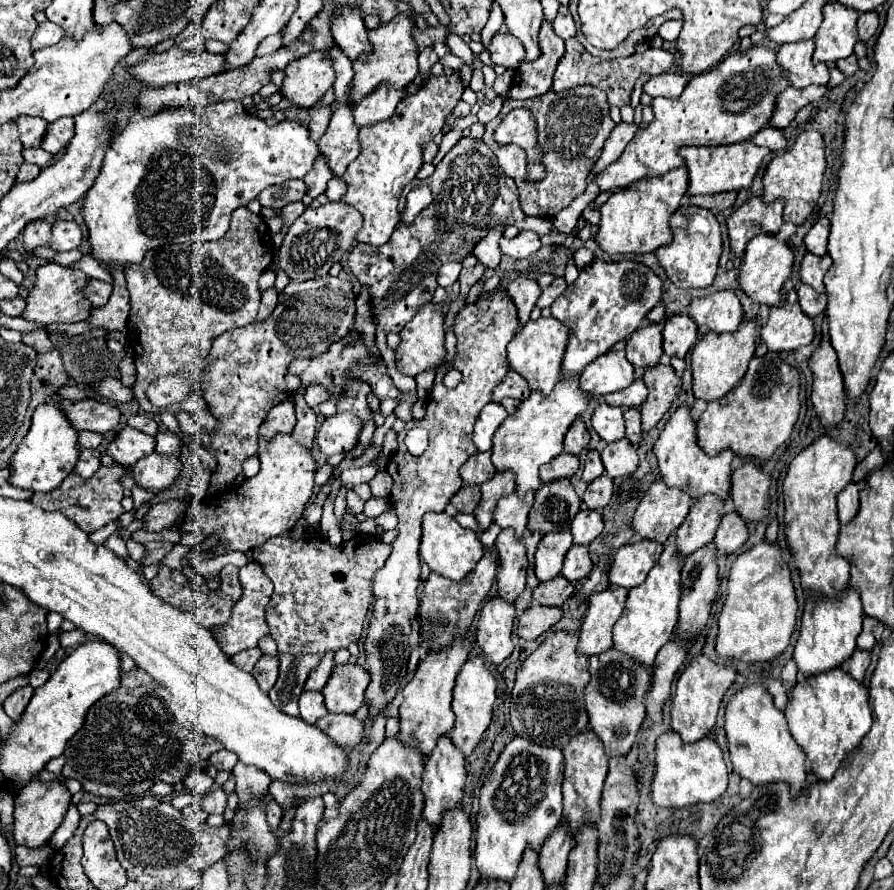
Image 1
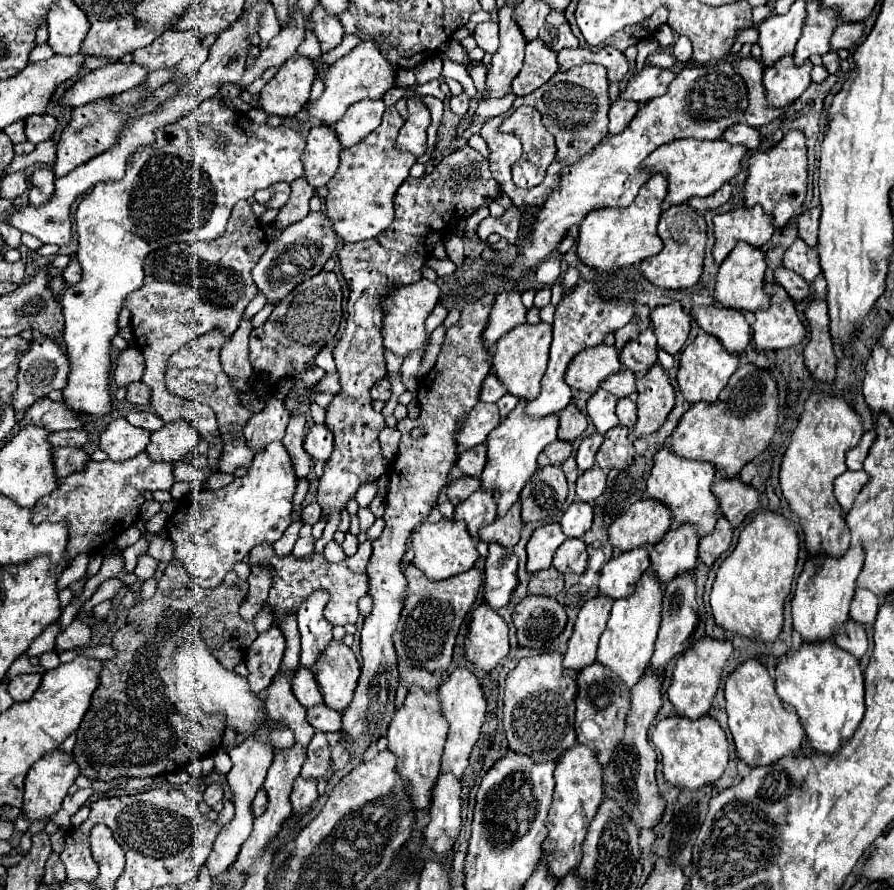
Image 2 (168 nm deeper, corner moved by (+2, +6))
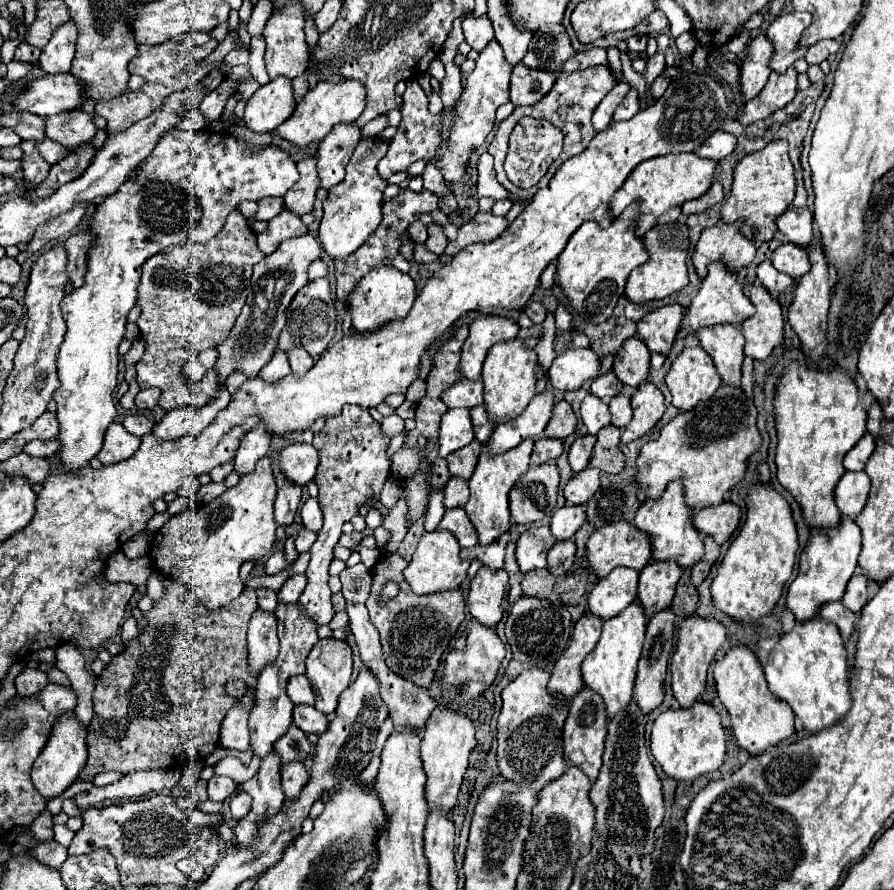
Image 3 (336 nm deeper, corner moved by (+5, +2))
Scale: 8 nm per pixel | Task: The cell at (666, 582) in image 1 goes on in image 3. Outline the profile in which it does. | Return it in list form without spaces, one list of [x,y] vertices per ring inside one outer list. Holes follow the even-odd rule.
[[[635,602],[633,606],[627,606],[617,618],[603,622],[603,632],[595,650],[589,652],[581,664],[583,686],[601,694],[605,702],[607,718],[613,718],[619,710],[623,710],[631,702],[631,684],[635,682],[635,664],[643,648],[645,626],[647,626],[647,616],[643,616],[641,604]]]

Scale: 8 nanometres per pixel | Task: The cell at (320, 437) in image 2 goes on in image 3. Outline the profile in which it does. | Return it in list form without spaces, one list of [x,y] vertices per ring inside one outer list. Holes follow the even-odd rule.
[[[295,442],[279,452],[279,468],[283,476],[297,486],[309,484],[317,472],[317,466],[319,454],[315,452],[313,444]]]

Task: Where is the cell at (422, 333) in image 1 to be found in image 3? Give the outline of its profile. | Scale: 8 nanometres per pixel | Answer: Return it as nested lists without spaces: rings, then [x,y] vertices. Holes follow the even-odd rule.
[[[377,264],[375,268],[371,268],[369,274],[365,274],[359,280],[359,284],[347,296],[347,308],[351,312],[351,328],[355,332],[369,332],[395,318],[405,318],[415,296],[417,296],[415,282],[409,274],[399,272],[389,264]]]

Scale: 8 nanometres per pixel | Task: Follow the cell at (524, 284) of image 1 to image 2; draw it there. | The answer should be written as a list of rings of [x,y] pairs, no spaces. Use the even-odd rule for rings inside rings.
[[[506,290],[496,296],[494,308],[490,312],[490,320],[484,332],[486,346],[496,344],[506,332],[526,322],[526,308],[522,304],[520,290]]]

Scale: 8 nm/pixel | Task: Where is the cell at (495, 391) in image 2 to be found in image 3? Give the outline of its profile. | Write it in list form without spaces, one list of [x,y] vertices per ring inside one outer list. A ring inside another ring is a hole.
[[[459,380],[441,394],[441,400],[447,408],[473,408],[477,404],[483,404],[483,386],[479,380]]]

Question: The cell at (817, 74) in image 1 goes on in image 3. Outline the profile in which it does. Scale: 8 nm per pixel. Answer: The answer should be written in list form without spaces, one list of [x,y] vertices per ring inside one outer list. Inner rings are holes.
[[[793,66],[787,68],[785,74],[771,72],[763,92],[759,92],[759,96],[755,96],[755,100],[749,100],[747,104],[743,104],[743,108],[737,112],[739,124],[749,126],[757,120],[771,116],[775,110],[783,108],[785,104],[789,104],[791,98],[797,94],[795,80],[797,80],[797,72]]]

